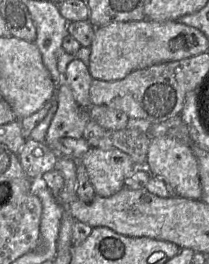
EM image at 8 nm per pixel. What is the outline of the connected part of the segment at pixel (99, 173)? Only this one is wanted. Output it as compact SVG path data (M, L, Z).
M91 148L78 163L86 168L98 196L110 197L125 187L125 180L138 167L119 149Z

